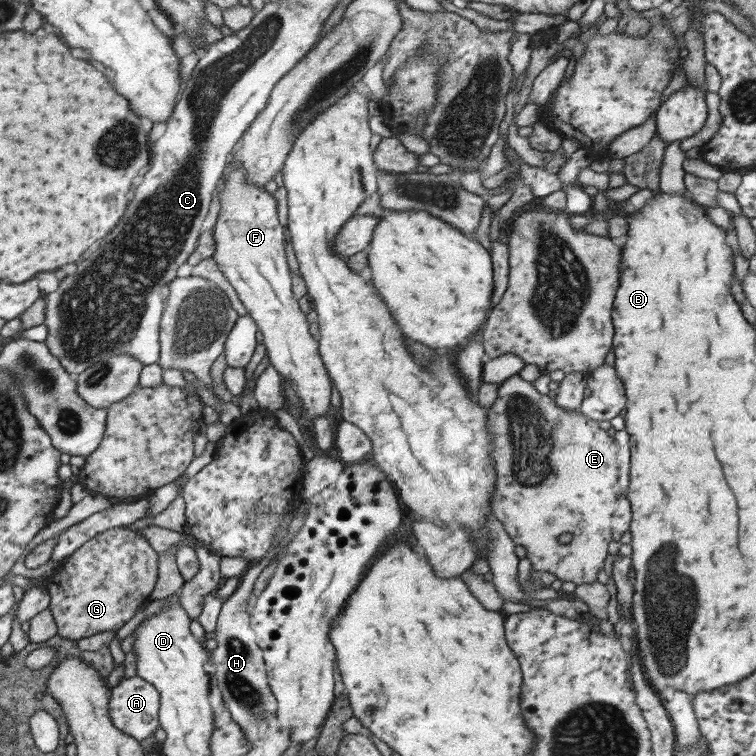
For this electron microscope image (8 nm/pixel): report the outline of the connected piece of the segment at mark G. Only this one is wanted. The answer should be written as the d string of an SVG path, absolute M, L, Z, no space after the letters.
M120 526L105 530L80 546L69 556L68 561L56 567L52 577L44 584L45 590L51 596L49 609L57 624L57 633L76 641L101 632L116 631L124 626L135 615L138 607L151 599L151 592L160 576L158 557L159 554L139 530L122 529Z

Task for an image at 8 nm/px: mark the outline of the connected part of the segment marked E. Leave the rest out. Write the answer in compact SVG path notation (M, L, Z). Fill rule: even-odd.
M519 375L511 376L510 379L506 379L499 384L497 399L487 410L487 425L493 440L493 447L489 456L491 456L493 469L496 473L495 487L489 500L491 512L502 522L515 546L524 546L526 548L526 558L531 562L533 568L541 573L552 572L560 583L563 581L570 581L576 584L596 582L598 572L602 570L604 560L606 560L606 556L609 554L608 544L612 542L613 526L610 526L610 524L613 524L612 514L614 514L614 508L618 506L618 492L621 490L621 488L618 488L619 462L617 461L617 452L619 446L614 441L613 432L600 428L598 424L599 421L588 418L579 409L570 411L560 408L556 403L552 402L548 395L539 393L533 383L526 382ZM564 532L570 532L573 536L572 540L567 544L561 544L558 541L558 536L564 534Z

